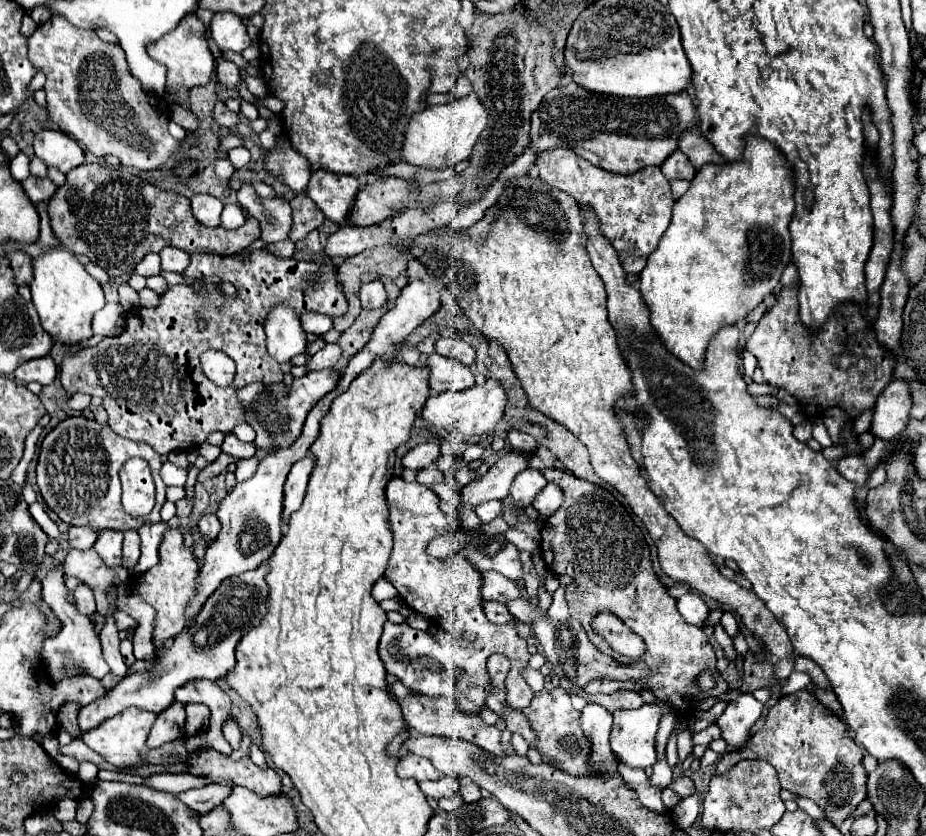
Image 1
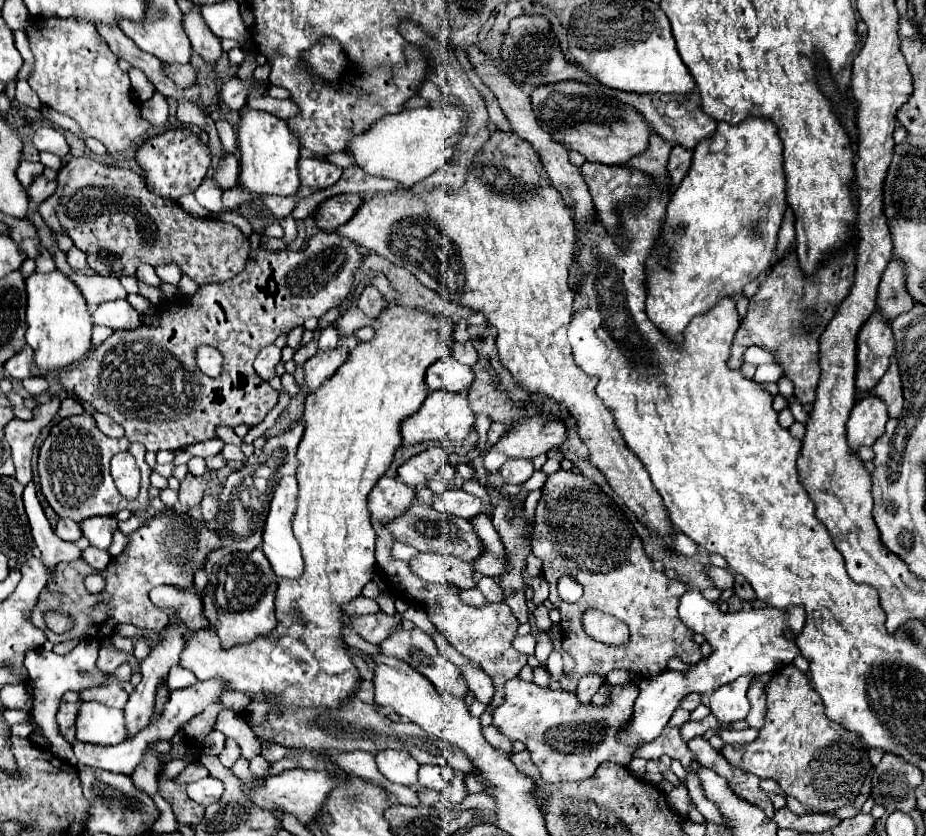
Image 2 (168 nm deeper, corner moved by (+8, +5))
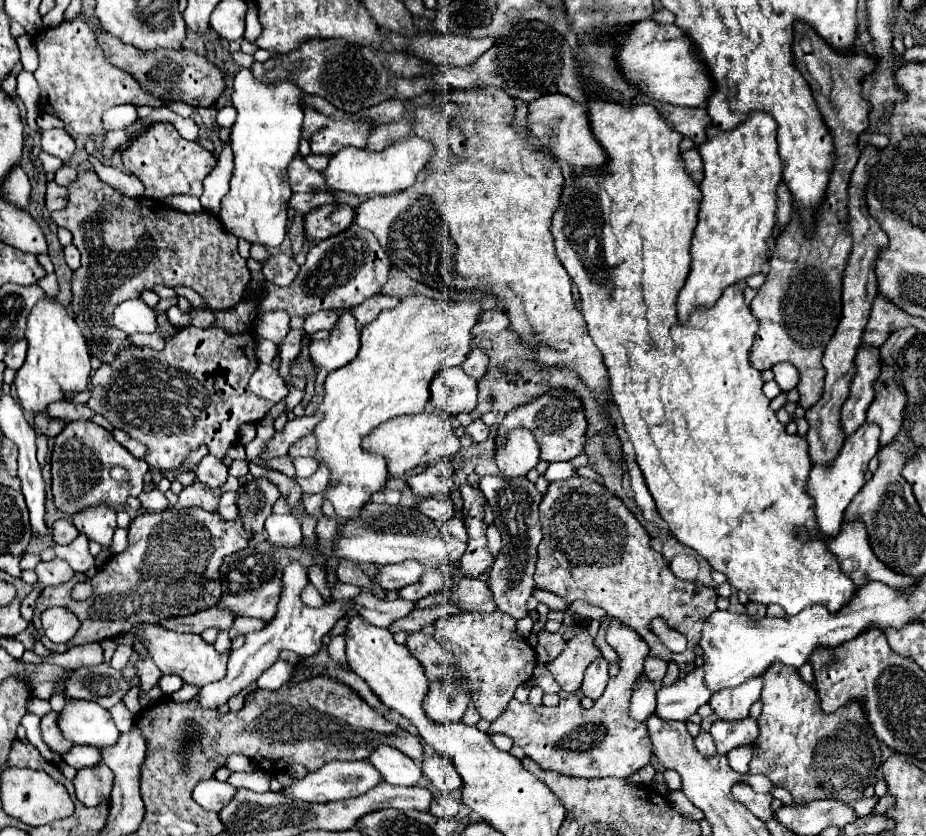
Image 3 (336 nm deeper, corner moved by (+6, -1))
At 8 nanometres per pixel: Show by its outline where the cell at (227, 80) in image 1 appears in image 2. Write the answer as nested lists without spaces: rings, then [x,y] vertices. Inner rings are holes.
[[[193,6],[189,12],[183,14],[183,26],[185,26],[185,32],[187,32],[189,40],[191,40],[193,50],[197,54],[201,54],[205,62],[217,64],[221,54],[223,54],[221,40],[207,28],[199,6]]]

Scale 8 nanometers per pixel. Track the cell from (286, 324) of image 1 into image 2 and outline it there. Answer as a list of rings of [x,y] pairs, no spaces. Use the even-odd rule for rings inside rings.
[[[275,344],[265,346],[265,348],[259,352],[257,360],[255,360],[255,372],[257,372],[257,376],[259,376],[261,380],[269,382],[269,380],[275,376],[275,368],[277,368],[279,360],[281,360],[281,348],[277,348]]]

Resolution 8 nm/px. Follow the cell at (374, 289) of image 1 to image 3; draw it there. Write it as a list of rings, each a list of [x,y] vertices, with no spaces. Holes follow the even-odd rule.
[[[375,294],[371,298],[367,298],[363,304],[355,306],[353,308],[353,314],[357,318],[357,322],[361,326],[365,324],[371,324],[371,320],[375,320],[383,310],[391,310],[399,304],[397,298],[391,298],[391,296],[383,296],[383,294]]]

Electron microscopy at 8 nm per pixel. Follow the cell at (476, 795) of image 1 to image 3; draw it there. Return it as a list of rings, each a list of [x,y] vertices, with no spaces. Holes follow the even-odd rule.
[[[449,794],[441,796],[441,798],[435,798],[431,802],[429,814],[435,814],[439,818],[457,818],[457,814],[459,814],[459,802],[453,796],[449,796]]]

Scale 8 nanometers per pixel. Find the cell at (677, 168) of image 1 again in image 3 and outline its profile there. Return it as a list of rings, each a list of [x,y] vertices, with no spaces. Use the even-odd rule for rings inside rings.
[[[691,148],[691,150],[683,152],[681,158],[683,158],[685,170],[687,170],[687,174],[691,176],[691,180],[693,180],[695,184],[699,184],[699,182],[703,180],[703,162],[701,162],[701,156],[699,156],[697,148]]]

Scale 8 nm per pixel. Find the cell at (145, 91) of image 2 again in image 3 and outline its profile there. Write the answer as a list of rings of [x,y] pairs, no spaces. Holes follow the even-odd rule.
[[[123,104],[119,110],[107,110],[103,114],[103,124],[107,124],[107,130],[115,128],[127,128],[137,120],[137,106],[135,104]]]

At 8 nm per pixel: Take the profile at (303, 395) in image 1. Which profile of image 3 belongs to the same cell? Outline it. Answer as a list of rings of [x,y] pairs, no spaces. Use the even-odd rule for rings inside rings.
[[[345,312],[339,318],[339,326],[337,330],[331,332],[329,340],[311,342],[309,346],[313,364],[327,374],[349,364],[357,356],[357,352],[359,352],[359,330],[355,318],[349,312]]]

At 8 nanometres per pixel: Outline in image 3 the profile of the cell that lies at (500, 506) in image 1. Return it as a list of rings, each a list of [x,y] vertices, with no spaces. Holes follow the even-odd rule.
[[[427,498],[419,504],[419,512],[429,516],[431,520],[437,520],[437,522],[445,524],[453,516],[453,504],[451,502],[441,502],[437,498]]]

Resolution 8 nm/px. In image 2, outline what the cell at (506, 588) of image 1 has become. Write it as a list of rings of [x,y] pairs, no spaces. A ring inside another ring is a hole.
[[[433,552],[417,554],[409,560],[409,568],[419,578],[425,578],[425,582],[437,582],[437,584],[453,584],[457,588],[473,588],[473,568],[469,562],[461,562],[453,556],[441,556]]]

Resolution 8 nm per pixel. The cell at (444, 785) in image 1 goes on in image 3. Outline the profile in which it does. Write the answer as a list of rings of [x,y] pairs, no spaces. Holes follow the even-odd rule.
[[[433,754],[433,756],[425,758],[423,760],[423,774],[443,794],[449,794],[449,792],[461,788],[461,780],[459,780],[459,774],[455,772],[455,764],[451,764],[451,760],[447,760],[447,756]]]

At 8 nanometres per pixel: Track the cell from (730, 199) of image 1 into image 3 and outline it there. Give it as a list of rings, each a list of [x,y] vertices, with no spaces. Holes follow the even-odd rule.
[[[751,112],[743,124],[729,132],[713,126],[707,130],[707,142],[697,150],[705,164],[705,178],[699,184],[703,200],[699,208],[699,224],[691,242],[691,270],[677,298],[677,318],[681,322],[687,322],[699,308],[711,308],[727,286],[739,284],[763,270],[763,264],[769,260],[769,240],[775,232],[777,186],[783,178],[777,150],[777,122],[767,116],[767,112]]]

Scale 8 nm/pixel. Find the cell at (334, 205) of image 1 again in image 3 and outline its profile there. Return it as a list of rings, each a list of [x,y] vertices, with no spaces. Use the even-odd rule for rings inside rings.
[[[295,156],[289,164],[289,182],[293,192],[331,192],[321,172],[313,170],[303,158]]]

